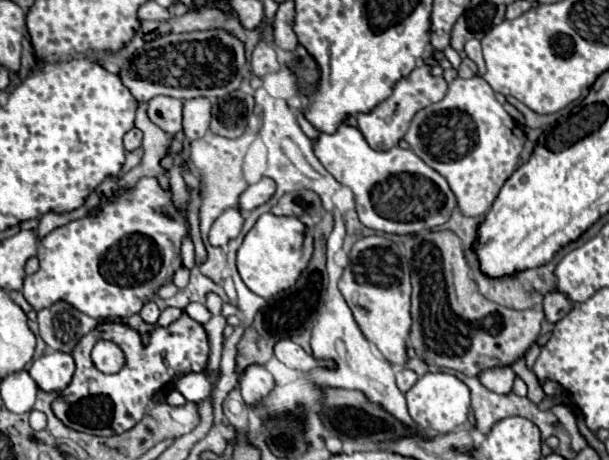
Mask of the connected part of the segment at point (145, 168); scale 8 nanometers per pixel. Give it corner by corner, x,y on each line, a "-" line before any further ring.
140,104
138,112
136,112
136,126
144,132
144,142
142,142
144,158
142,158
140,166
136,166
134,170
130,170
128,174
118,178
118,186
132,188
140,178
152,176
158,180
160,188
168,192
168,188
170,188
168,170
164,170
160,166
160,160
170,156
170,136
164,130
160,130
156,124
150,122
150,118
146,116
146,104

